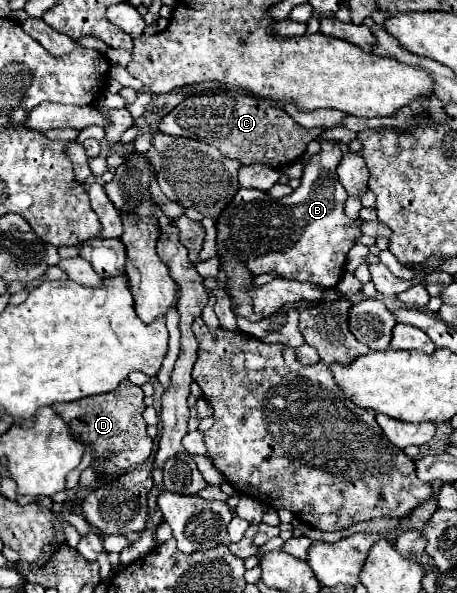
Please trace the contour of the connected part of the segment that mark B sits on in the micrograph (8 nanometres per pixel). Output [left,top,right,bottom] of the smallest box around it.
[218,140,362,288]

